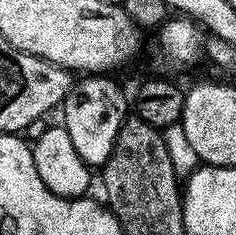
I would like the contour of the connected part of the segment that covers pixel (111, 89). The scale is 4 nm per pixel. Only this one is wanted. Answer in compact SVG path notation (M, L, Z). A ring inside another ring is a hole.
M88 74L77 79L68 96L64 99L62 126L70 134L70 142L74 142L74 150L78 150L78 158L88 164L89 169L103 169L114 150L114 141L118 138L120 128L124 125L126 113L129 111L130 100L124 97L124 92L109 79L106 74Z

